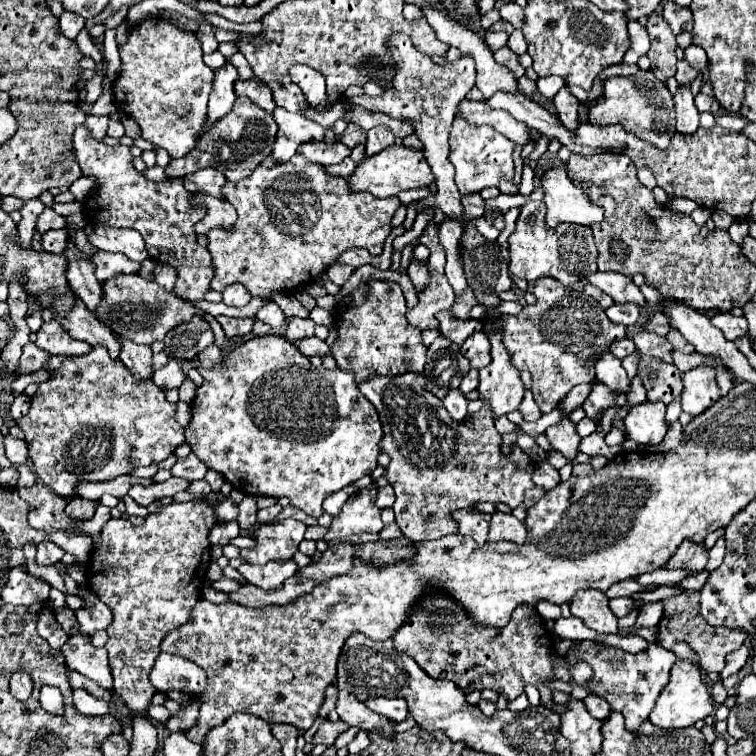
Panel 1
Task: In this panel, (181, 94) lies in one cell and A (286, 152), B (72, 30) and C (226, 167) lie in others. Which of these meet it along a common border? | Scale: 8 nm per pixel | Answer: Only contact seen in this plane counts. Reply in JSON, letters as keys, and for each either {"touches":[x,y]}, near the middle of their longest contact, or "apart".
{"A":"apart","B":"apart","C":{"touches":[189,150]}}

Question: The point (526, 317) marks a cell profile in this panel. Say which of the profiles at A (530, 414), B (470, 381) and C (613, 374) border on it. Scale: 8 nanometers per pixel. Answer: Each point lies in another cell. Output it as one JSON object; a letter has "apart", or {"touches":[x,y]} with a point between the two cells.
{"A":{"touches":[535,401]},"B":"apart","C":{"touches":[596,363]}}

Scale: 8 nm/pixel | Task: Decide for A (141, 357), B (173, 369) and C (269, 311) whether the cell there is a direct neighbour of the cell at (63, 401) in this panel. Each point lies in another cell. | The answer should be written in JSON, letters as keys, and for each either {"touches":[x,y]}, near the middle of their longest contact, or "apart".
{"A":{"touches":[132,373]},"B":{"touches":[157,385]},"C":"apart"}

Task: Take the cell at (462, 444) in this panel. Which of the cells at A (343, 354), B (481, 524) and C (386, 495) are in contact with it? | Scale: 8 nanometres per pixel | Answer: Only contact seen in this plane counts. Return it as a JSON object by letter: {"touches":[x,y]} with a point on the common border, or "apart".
{"A":{"touches":[391,376]},"B":{"touches":[456,521]},"C":{"touches":[394,493]}}

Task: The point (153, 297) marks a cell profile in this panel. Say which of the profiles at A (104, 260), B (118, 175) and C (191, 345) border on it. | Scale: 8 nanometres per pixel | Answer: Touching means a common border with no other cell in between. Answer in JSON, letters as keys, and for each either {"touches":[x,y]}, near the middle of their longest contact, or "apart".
{"A":{"touches":[120,274]},"B":{"touches":[182,297]},"C":{"touches":[179,324]}}

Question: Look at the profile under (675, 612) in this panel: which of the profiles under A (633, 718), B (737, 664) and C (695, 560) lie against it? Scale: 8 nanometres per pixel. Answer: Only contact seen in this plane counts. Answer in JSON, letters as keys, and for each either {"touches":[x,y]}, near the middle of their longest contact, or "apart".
{"A":{"touches":[662,645]},"B":{"touches":[729,653]},"C":"apart"}

